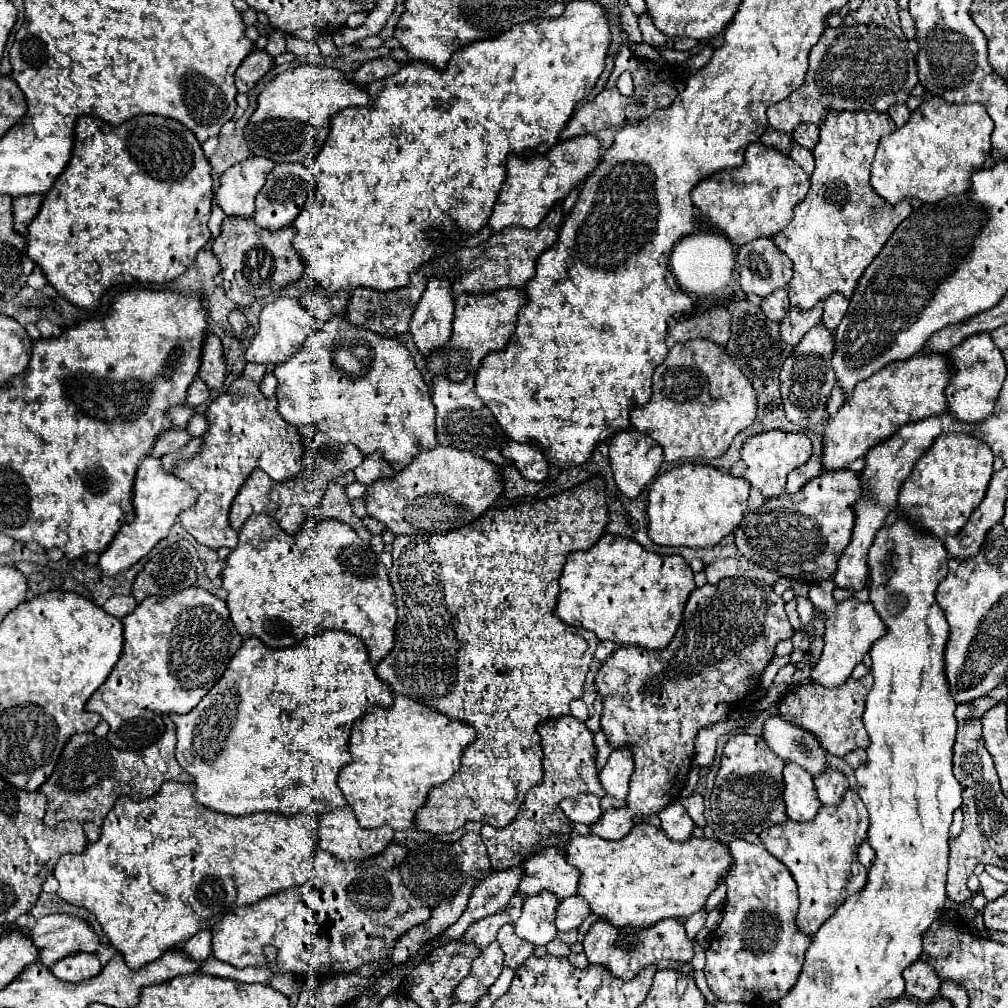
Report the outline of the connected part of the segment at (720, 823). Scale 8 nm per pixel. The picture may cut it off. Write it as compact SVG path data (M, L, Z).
M738 733L724 745L722 765L716 775L716 783L710 795L710 817L714 821L716 837L724 843L732 843L744 833L760 835L764 829L784 823L788 819L786 805L782 799L784 761L776 757L758 735Z

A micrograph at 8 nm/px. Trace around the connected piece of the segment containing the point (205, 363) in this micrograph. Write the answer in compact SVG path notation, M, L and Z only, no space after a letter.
M208 335L202 349L202 365L198 377L210 387L220 389L226 379L226 359L222 353L222 343L216 335Z

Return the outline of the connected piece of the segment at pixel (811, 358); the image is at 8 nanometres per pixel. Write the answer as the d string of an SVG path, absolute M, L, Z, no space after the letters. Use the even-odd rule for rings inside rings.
M818 323L814 329L810 329L802 341L794 347L792 355L784 361L782 373L780 373L780 393L784 411L790 423L798 427L808 427L814 423L820 423L826 415L826 401L836 385L834 369L830 365L834 353L834 333L828 331L822 323Z

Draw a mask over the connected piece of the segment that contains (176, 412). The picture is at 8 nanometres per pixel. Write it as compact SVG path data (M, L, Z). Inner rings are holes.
M180 405L180 407L172 407L168 411L168 415L172 417L172 423L174 423L174 429L184 429L190 421L190 417L194 415L196 411L190 407L190 405Z

